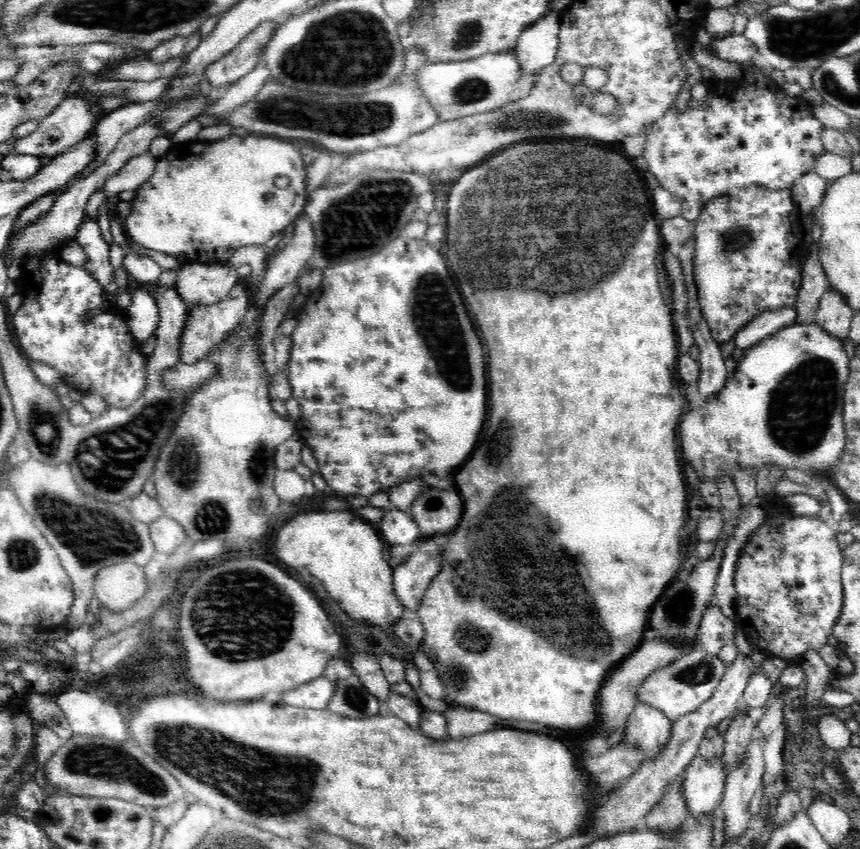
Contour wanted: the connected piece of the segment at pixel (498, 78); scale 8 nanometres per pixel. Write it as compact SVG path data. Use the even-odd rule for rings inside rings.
M511 51L484 54L472 60L450 63L426 63L418 70L418 85L440 121L452 121L480 115L504 107L523 76L516 54Z

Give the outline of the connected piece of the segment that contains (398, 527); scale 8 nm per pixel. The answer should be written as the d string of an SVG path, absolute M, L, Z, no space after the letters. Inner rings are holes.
M396 508L384 513L377 530L382 540L390 544L410 544L418 536L418 525L412 516Z

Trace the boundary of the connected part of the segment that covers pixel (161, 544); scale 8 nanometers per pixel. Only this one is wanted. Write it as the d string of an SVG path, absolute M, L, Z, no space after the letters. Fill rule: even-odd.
M166 515L158 517L149 525L149 532L158 552L172 554L178 546L188 541L182 525Z

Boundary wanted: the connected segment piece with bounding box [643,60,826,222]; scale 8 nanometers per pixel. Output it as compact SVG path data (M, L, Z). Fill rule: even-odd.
M754 60L742 63L742 78L740 82L734 86L734 82L724 82L720 79L710 80L710 85L707 86L707 95L702 99L699 105L692 105L688 110L680 110L678 113L675 108L670 108L666 115L660 116L660 119L655 120L650 126L644 131L644 136L646 138L643 156L644 160L647 162L647 170L656 176L656 179L662 184L662 188L670 191L677 198L680 198L682 202L682 208L680 210L680 215L687 218L689 221L694 222L698 220L698 216L702 210L704 210L704 204L718 198L718 196L738 196L740 192L745 189L751 188L753 185L760 185L760 187L766 187L772 192L778 191L792 191L792 188L796 185L796 182L808 174L808 172L814 171L814 162L816 158L820 158L826 149L822 144L822 130L825 126L816 116L813 114L812 108L809 106L801 97L793 97L789 95L784 87L777 85L777 83L772 80L771 76L767 76L765 72L757 70Z

